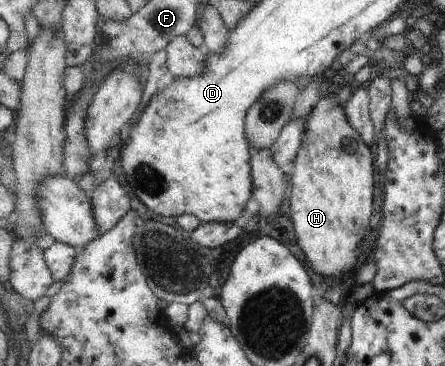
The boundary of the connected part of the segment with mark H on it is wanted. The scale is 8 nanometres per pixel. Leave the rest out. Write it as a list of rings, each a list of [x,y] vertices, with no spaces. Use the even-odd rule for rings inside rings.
[[[334,96],[322,97],[321,101],[316,105],[312,114],[306,119],[304,140],[302,141],[298,156],[294,161],[294,171],[290,175],[290,188],[288,191],[288,201],[291,207],[290,216],[294,225],[295,234],[298,235],[298,245],[302,247],[302,251],[306,253],[306,260],[310,261],[310,266],[314,267],[316,274],[325,278],[341,279],[346,273],[356,273],[354,267],[358,263],[358,249],[360,249],[360,241],[366,235],[366,229],[370,227],[370,219],[374,215],[374,165],[372,161],[372,149],[365,140],[362,139],[360,133],[356,131],[352,124],[349,123],[348,116],[346,116],[344,107],[340,107],[336,103]]]

